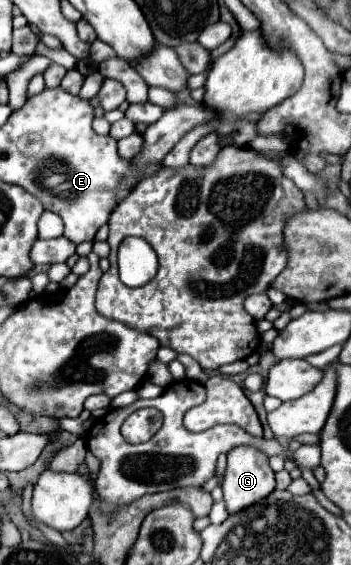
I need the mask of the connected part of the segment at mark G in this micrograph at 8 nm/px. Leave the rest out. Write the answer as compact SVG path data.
M238 446L228 452L222 490L230 514L260 502L274 490L274 486L274 470L268 466L268 456L258 448Z

